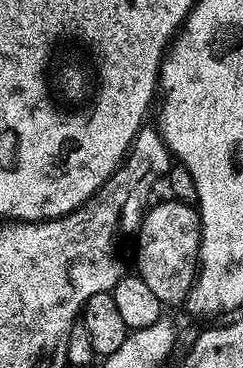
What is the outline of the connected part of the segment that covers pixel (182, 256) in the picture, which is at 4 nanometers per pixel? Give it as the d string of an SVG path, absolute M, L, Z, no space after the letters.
M164 199L158 204L150 203L141 217L141 228L135 237L135 272L147 282L162 305L180 305L196 279L201 254L201 213L181 200Z

